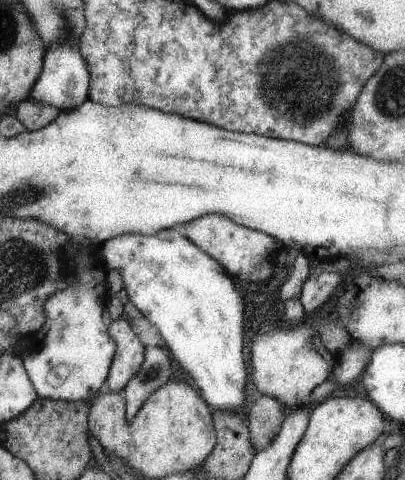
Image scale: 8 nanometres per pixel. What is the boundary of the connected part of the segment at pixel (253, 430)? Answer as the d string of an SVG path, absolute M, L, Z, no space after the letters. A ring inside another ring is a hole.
M264 395L256 400L255 404L251 406L249 416L247 416L245 422L248 427L248 440L250 441L251 449L255 453L264 450L264 448L272 442L272 439L279 433L286 414L287 410L285 407L283 407L279 402L276 402L273 398Z

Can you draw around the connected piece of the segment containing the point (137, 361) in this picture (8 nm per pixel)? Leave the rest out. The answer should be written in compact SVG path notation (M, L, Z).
M124 314L111 322L107 333L116 346L105 388L121 392L125 384L139 371L143 363L144 347L132 330L131 320Z

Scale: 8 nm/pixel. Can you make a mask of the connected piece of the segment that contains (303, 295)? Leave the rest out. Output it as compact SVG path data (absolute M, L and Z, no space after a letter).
M323 272L322 274L310 276L300 287L298 302L302 305L305 315L315 313L320 307L328 302L343 282L341 274Z

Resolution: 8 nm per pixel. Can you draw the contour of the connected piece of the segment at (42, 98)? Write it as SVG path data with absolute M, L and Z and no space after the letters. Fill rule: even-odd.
M52 43L52 46L45 50L41 76L25 99L53 106L58 111L72 110L88 100L88 87L88 69L79 55L77 43Z

